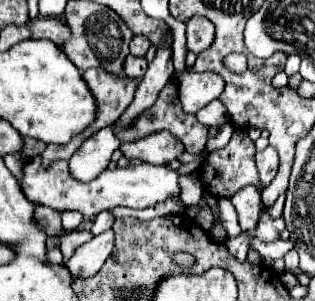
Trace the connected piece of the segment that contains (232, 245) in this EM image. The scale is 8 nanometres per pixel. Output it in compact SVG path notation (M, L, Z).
M245 231L245 233L241 233L241 235L235 237L235 239L227 239L227 241L225 241L225 247L227 247L229 253L235 255L239 261L245 261L253 237L255 237L253 231Z

